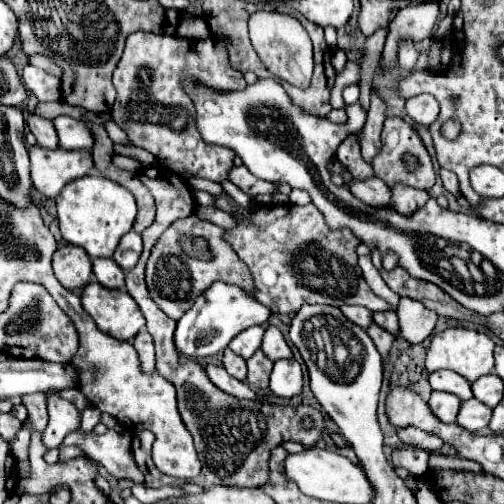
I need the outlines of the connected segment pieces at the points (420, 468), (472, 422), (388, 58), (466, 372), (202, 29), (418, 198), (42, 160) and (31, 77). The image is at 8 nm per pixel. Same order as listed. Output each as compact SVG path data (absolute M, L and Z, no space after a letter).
M403 446L403 448L393 448L393 466L405 468L413 476L421 476L427 472L427 462L429 462L429 452L413 448L413 446Z
M471 398L471 400L465 400L461 404L459 416L457 416L457 424L463 426L469 432L479 432L489 424L491 414L493 414L493 410L489 406L485 406L477 398Z
M421 2L417 6L399 10L397 18L389 28L389 36L385 42L385 50L383 50L385 62L393 64L397 60L397 42L401 38L419 42L433 36L437 14L439 14L439 2Z
M447 328L443 332L437 332L431 340L429 352L427 352L427 372L435 372L435 370L453 370L457 374L461 374L463 378L467 378L469 382L475 382L481 376L487 376L493 372L493 348L495 342L477 330L469 330L469 328Z
M193 18L193 20L183 20L177 26L177 36L181 38L207 38L211 32L205 24L203 18Z
M405 184L393 186L393 204L395 204L395 210L399 210L401 214L413 214L413 210L425 206L427 200L429 200L429 194L425 190L417 190Z
M31 146L33 160L33 184L45 198L55 198L61 188L93 170L91 154L85 150L45 150L41 146Z
M25 66L23 70L23 82L25 86L35 94L39 102L53 102L61 98L61 82L59 78L47 74L41 68L35 66Z

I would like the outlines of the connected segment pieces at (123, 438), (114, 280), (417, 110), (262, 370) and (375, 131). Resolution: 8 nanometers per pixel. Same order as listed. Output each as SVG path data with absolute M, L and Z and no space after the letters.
M81 428L73 434L67 434L63 443L65 446L77 446L91 460L99 462L113 478L131 480L135 484L145 484L141 470L135 464L131 450L131 432L129 430L109 430L105 436L95 432L83 434Z
M95 258L93 274L99 284L107 288L125 288L125 272L115 264L113 258Z
M429 94L409 98L405 102L405 108L407 108L409 118L415 120L417 124L423 124L423 126L431 126L437 120L437 114L439 114L439 104Z
M257 350L249 360L247 360L247 382L255 388L265 388L265 384L269 382L269 374L271 374L273 362L269 358L265 358L265 354L261 350Z
M377 92L371 94L371 110L367 114L367 122L363 126L361 132L361 152L363 152L363 160L367 164L371 164L371 160L381 152L381 128L383 128L383 116L385 112L385 104L379 98Z

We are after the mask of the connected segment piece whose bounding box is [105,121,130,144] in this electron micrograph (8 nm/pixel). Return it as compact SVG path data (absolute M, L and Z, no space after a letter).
M113 121L107 122L105 124L105 129L107 130L109 137L114 143L119 143L119 144L130 143L125 131L119 128L119 126L115 122Z

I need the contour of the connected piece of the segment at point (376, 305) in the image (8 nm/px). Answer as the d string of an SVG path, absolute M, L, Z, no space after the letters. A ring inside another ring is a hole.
M223 192L215 196L215 208L225 210L237 220L233 230L225 230L225 240L251 270L255 298L273 314L291 314L303 304L359 304L373 312L391 310L391 306L367 286L357 266L357 246L361 242L357 242L349 230L329 230L323 214L313 204L251 204L243 208Z

